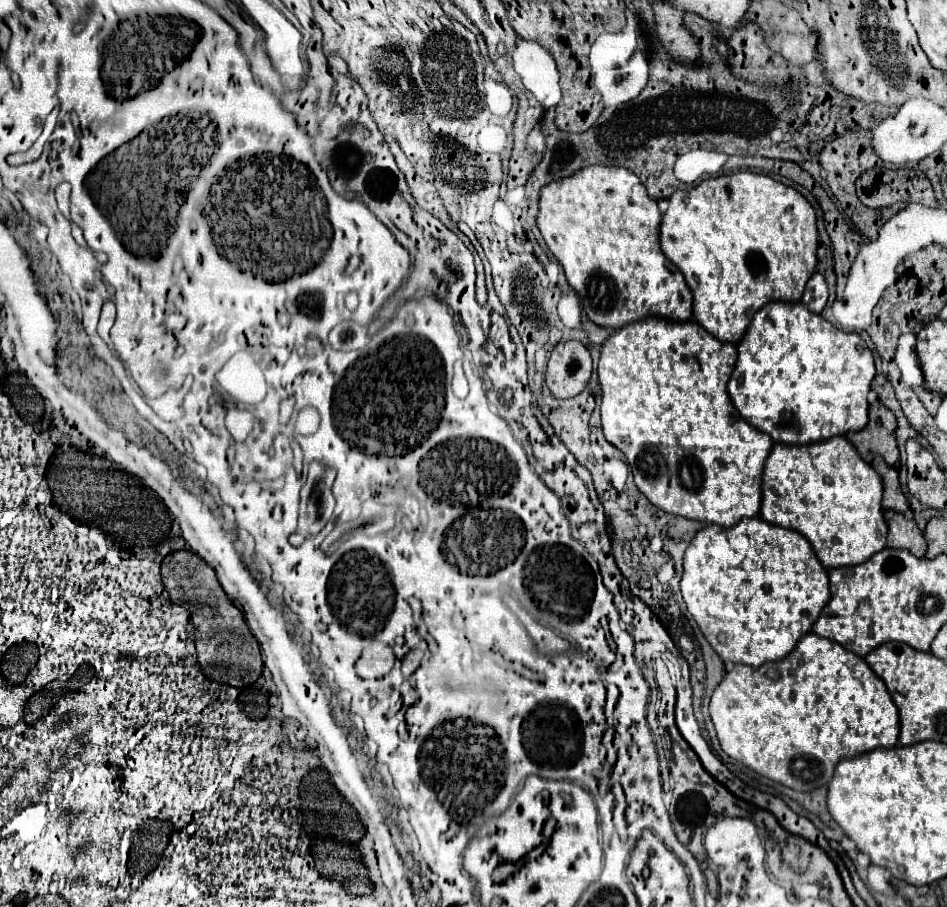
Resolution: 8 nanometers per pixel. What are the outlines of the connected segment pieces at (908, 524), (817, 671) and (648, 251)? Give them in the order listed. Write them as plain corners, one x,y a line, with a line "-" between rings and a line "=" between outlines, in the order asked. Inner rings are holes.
885,511
885,519
887,519
887,525
889,525
887,547
907,549
915,557
925,557
927,543
925,543
923,533
919,531
919,527
913,519
907,519
905,515
895,513
895,511
=
815,633
803,635
797,647
781,661
771,661
757,669
735,665
717,685
709,713
721,749
731,759
795,791
813,791
829,785
835,765
841,759
881,747
893,749
899,739
899,713
885,683
869,669
863,657
=
589,165
573,177
553,181
541,189
537,225
551,253
565,269
569,285
579,293
587,317
601,325
619,329
645,317
663,317
689,321
693,313
693,295
681,271
663,255
659,245
661,213
657,201
647,195
641,179
625,167

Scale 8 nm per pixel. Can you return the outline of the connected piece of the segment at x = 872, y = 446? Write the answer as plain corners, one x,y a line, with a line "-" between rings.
879,401
869,407
869,423
861,431
847,433
845,437
857,447
859,455
871,463
875,455
881,455
889,465
899,463
899,449
895,441
897,419
895,415

